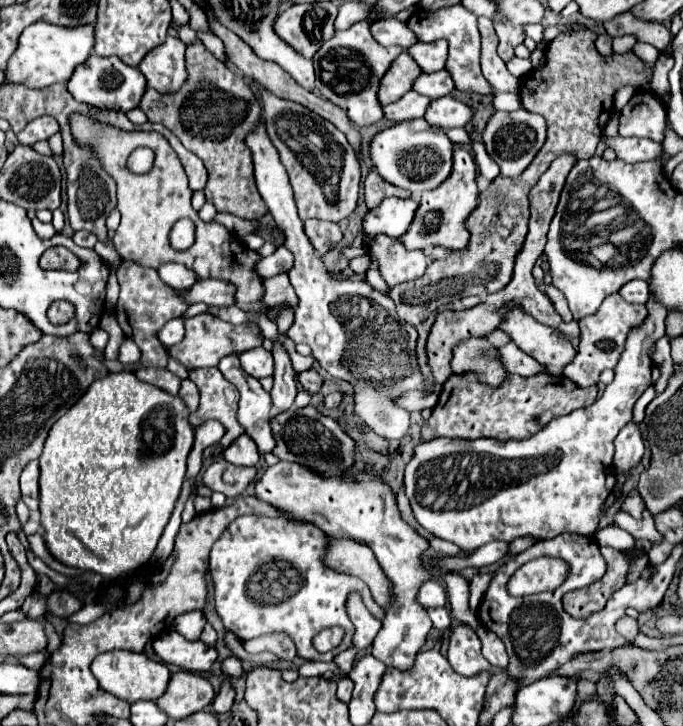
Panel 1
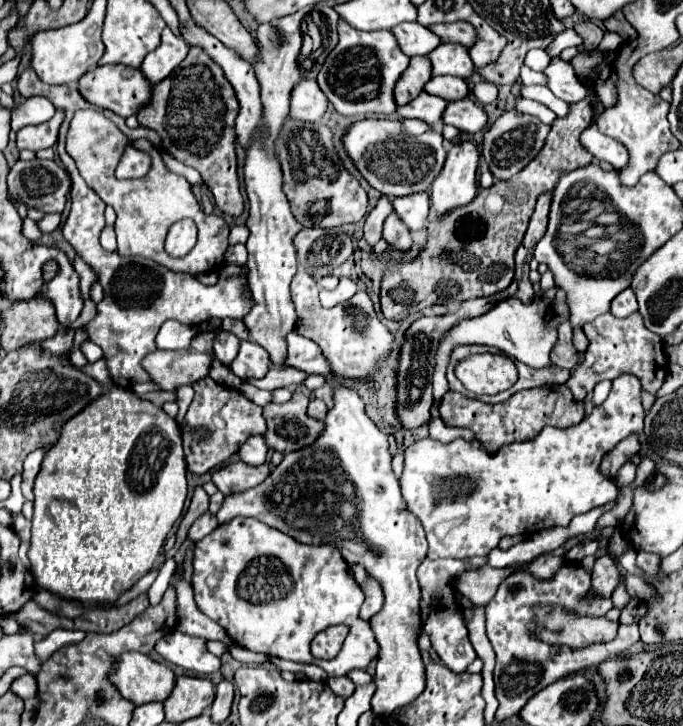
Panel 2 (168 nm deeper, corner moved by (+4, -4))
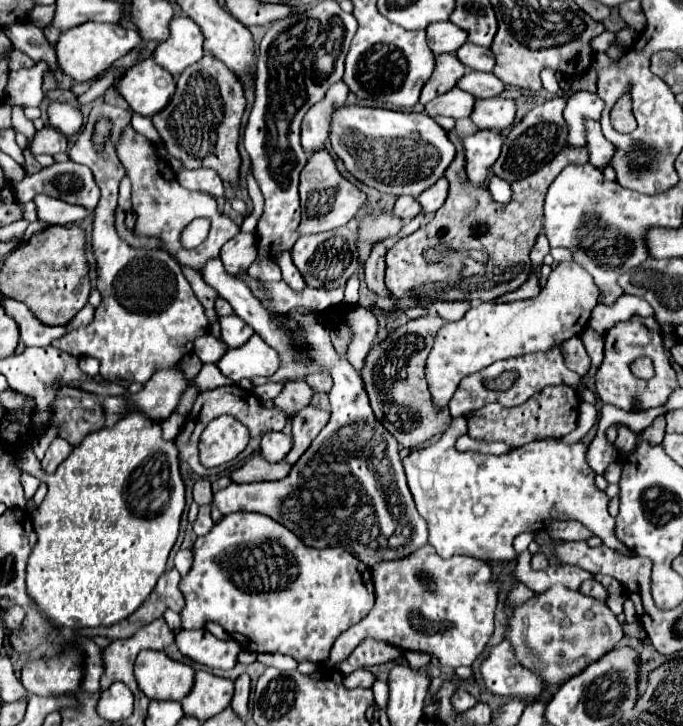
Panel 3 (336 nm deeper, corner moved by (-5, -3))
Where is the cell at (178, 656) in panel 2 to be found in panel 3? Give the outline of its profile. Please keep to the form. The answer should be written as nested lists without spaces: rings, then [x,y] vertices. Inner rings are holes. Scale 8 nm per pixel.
[[[180,629],[176,633],[176,645],[182,655],[210,669],[232,669],[236,665],[236,655],[240,653],[240,645],[236,641],[216,639],[206,629]]]

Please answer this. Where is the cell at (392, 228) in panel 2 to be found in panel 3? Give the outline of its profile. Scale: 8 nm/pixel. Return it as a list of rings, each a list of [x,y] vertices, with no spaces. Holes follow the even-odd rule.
[[[402,195],[402,197],[398,197],[392,213],[394,213],[394,217],[398,217],[398,219],[402,219],[402,221],[410,221],[410,219],[414,219],[420,211],[422,211],[422,209],[420,209],[420,205],[418,205],[418,201],[416,201],[414,197]]]

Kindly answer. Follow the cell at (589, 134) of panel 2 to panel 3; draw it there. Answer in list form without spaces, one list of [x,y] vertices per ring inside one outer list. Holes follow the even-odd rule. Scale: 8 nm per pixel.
[[[592,119],[586,121],[586,141],[588,141],[588,151],[590,151],[590,163],[594,167],[604,169],[606,165],[612,163],[616,147],[602,135],[598,121],[592,121]]]

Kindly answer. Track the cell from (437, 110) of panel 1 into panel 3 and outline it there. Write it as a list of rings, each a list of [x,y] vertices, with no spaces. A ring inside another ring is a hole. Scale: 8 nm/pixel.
[[[490,97],[490,99],[476,99],[474,109],[470,113],[470,119],[478,129],[494,129],[504,131],[512,125],[516,113],[516,105],[510,99],[502,97]]]

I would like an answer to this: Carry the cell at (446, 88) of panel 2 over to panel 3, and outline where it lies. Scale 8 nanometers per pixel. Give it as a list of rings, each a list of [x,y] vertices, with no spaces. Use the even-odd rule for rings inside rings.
[[[466,71],[464,77],[458,81],[458,85],[462,91],[468,91],[470,95],[474,95],[476,99],[484,99],[484,97],[494,97],[500,95],[504,91],[504,83],[494,77],[494,73],[478,73],[478,71]],[[482,91],[490,91],[490,93],[482,93]],[[496,91],[496,93],[494,93]]]

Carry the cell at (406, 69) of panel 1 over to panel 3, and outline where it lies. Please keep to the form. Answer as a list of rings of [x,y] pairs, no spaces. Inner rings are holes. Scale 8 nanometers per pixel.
[[[454,53],[448,55],[438,55],[436,57],[436,67],[432,77],[426,81],[426,85],[422,87],[422,95],[420,95],[420,103],[426,105],[428,101],[432,101],[434,97],[450,91],[456,87],[458,79],[466,73],[466,67],[456,59]]]

